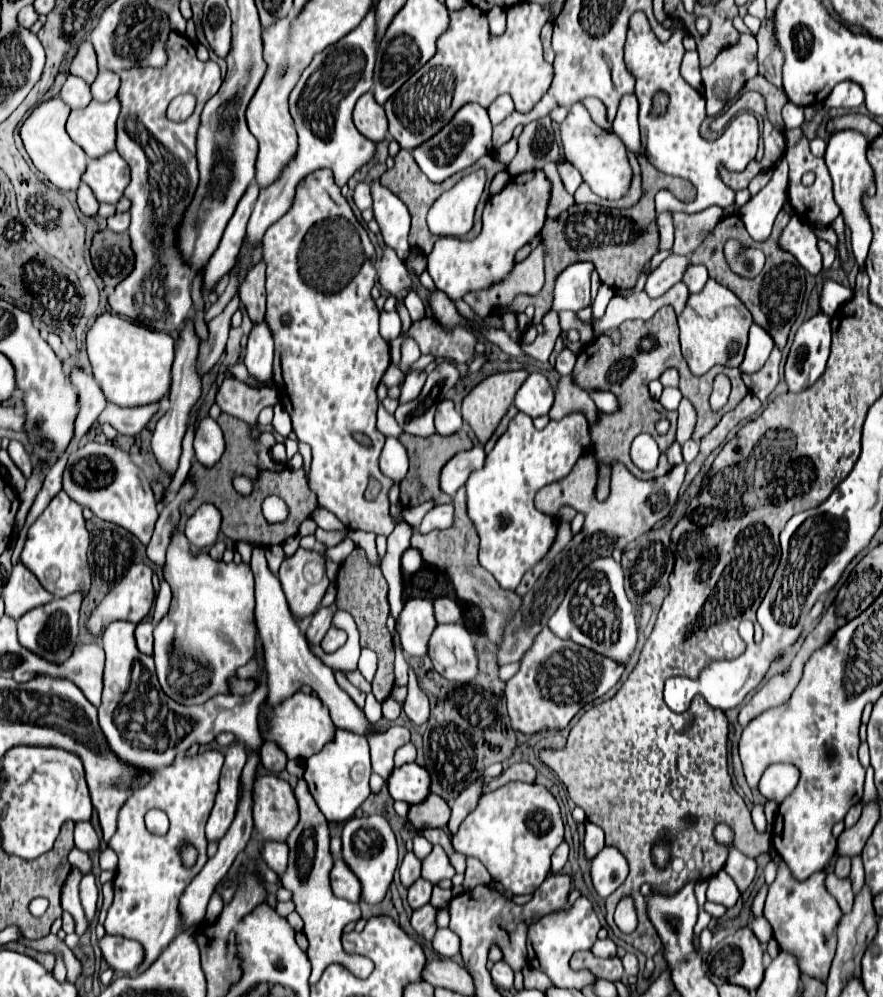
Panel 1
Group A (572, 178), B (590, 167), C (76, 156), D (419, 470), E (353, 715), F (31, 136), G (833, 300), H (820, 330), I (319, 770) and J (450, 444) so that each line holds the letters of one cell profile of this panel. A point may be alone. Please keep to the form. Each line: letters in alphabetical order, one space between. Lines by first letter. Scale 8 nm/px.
A
B
C F
D J
E
G
H
I

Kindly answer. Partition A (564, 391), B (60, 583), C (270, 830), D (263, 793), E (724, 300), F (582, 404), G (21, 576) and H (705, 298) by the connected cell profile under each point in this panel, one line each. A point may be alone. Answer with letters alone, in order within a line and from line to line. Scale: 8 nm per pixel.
A F
B
C D
E H
G

